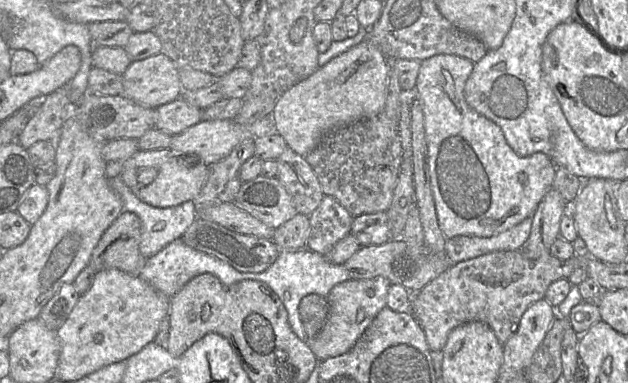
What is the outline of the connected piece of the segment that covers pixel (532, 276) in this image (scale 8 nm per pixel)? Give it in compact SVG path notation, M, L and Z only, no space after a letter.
M519 249L491 252L452 264L422 290L412 295L410 312L424 330L432 351L442 352L449 333L459 325L472 321L487 324L504 345L518 328L525 310L534 302L545 298L548 287L554 281L568 279L586 260L576 255L560 260L551 254L530 260Z

